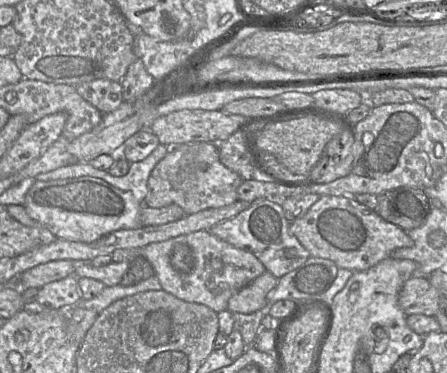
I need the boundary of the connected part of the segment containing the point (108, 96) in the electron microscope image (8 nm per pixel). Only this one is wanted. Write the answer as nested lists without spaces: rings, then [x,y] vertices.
[[[95,79],[75,86],[77,92],[102,114],[110,113],[123,103],[123,89],[120,82]]]

